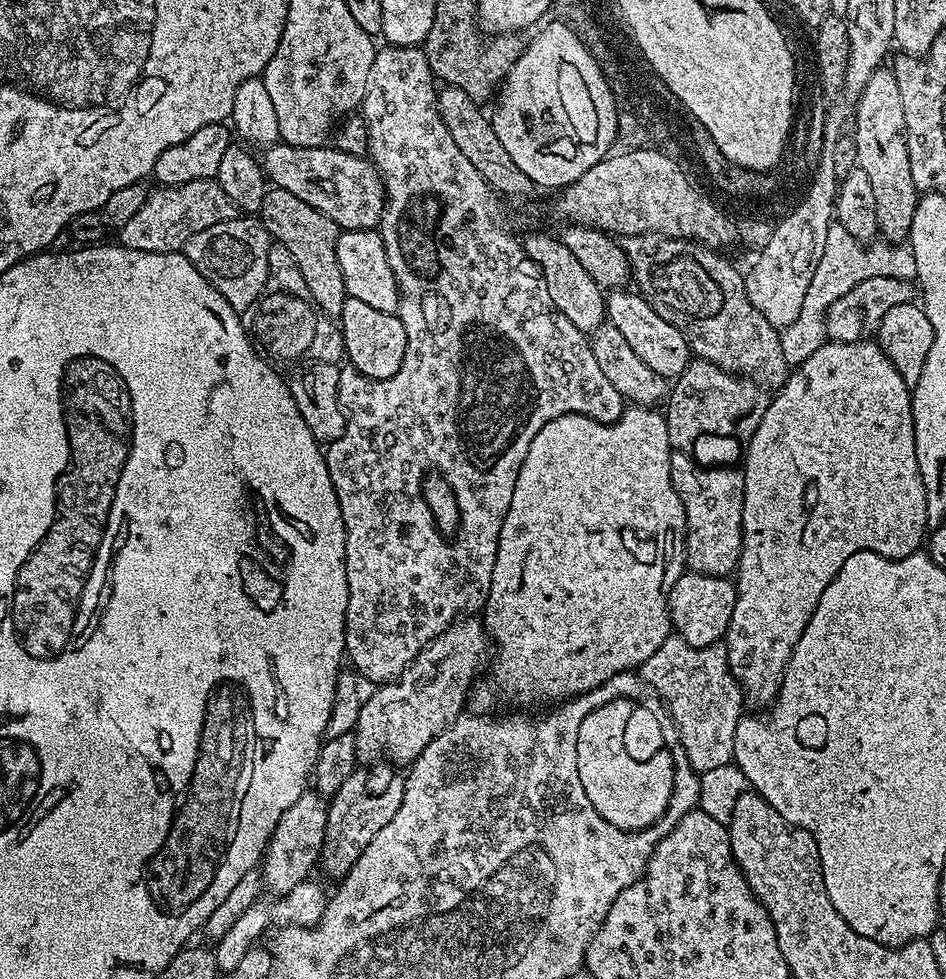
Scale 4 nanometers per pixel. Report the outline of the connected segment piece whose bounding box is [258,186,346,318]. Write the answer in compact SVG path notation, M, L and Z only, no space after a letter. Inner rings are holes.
M275 186L269 187L268 193L262 198L258 219L275 243L286 246L286 250L294 254L294 262L298 262L298 270L302 272L302 279L310 289L316 307L327 316L340 317L346 299L342 270L338 270L336 253L336 240L341 229L336 227L333 220L326 218L326 214L314 210L314 206L306 206L302 198L294 198L290 190Z

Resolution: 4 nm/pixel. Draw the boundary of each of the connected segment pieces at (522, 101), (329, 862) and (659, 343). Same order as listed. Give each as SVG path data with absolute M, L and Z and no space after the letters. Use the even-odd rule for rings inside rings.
M563 22L553 23L545 23L539 29L541 32L529 44L527 41L518 62L514 62L498 89L496 113L492 112L490 119L494 133L498 134L499 141L518 169L522 170L522 174L526 174L541 189L560 190L582 178L584 168L592 165L592 160L597 160L600 152L609 149L608 140L612 140L616 133L612 131L612 96L607 97L607 88L603 88L606 77L601 64L588 52L588 48L572 27Z
M378 762L373 766L357 767L342 782L342 786L330 797L327 805L326 838L320 851L319 867L333 882L344 879L344 875L352 869L354 862L362 858L362 850L370 846L374 834L394 818L398 806L402 806L404 793L404 776L395 767L386 762Z
M612 290L606 296L606 320L611 327L617 328L626 338L626 343L650 370L661 372L670 382L676 380L677 375L681 373L690 360L690 352L686 347L686 341L681 332L677 332L674 326L666 322L654 311L644 297L635 291Z

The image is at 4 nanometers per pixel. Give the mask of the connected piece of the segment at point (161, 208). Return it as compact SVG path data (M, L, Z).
M215 179L195 180L177 188L156 191L149 195L142 210L118 229L118 240L123 247L143 252L179 252L194 234L202 234L202 230L210 230L210 226L238 216L238 209L226 198L226 190L222 190Z

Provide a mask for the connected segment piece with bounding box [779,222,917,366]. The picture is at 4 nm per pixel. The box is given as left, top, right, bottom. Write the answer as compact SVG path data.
M834 222L827 231L826 245L815 268L814 277L807 287L806 298L803 299L802 310L790 326L779 329L782 358L786 358L789 366L806 362L814 350L826 343L826 322L824 315L829 307L844 297L858 283L872 277L894 277L913 281L917 274L917 263L913 250L909 245L892 245L884 240L871 241L867 246L860 244L845 228Z

